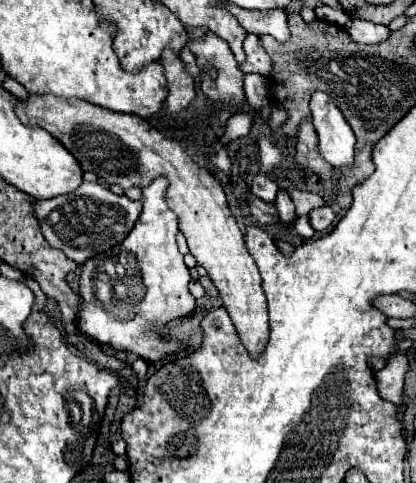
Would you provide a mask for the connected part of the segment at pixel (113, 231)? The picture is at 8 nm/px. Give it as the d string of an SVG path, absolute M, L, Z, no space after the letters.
M82 181L76 191L46 201L36 201L34 205L34 213L40 221L46 241L80 265L96 253L122 243L134 227L140 209L140 201L130 201L126 195L114 195L96 181Z

